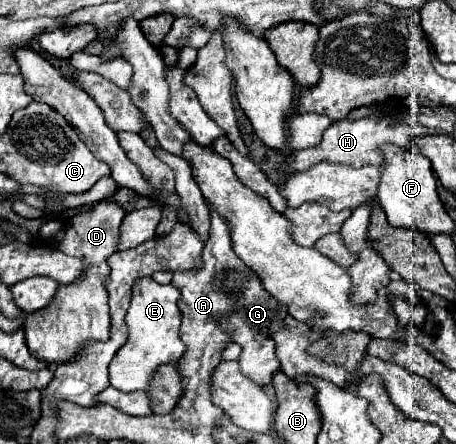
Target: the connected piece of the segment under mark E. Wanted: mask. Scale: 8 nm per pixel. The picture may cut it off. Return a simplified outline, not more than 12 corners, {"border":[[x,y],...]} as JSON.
{"border":[[151,277],[133,287],[129,341],[109,365],[119,391],[149,389],[185,355],[181,293]]}

